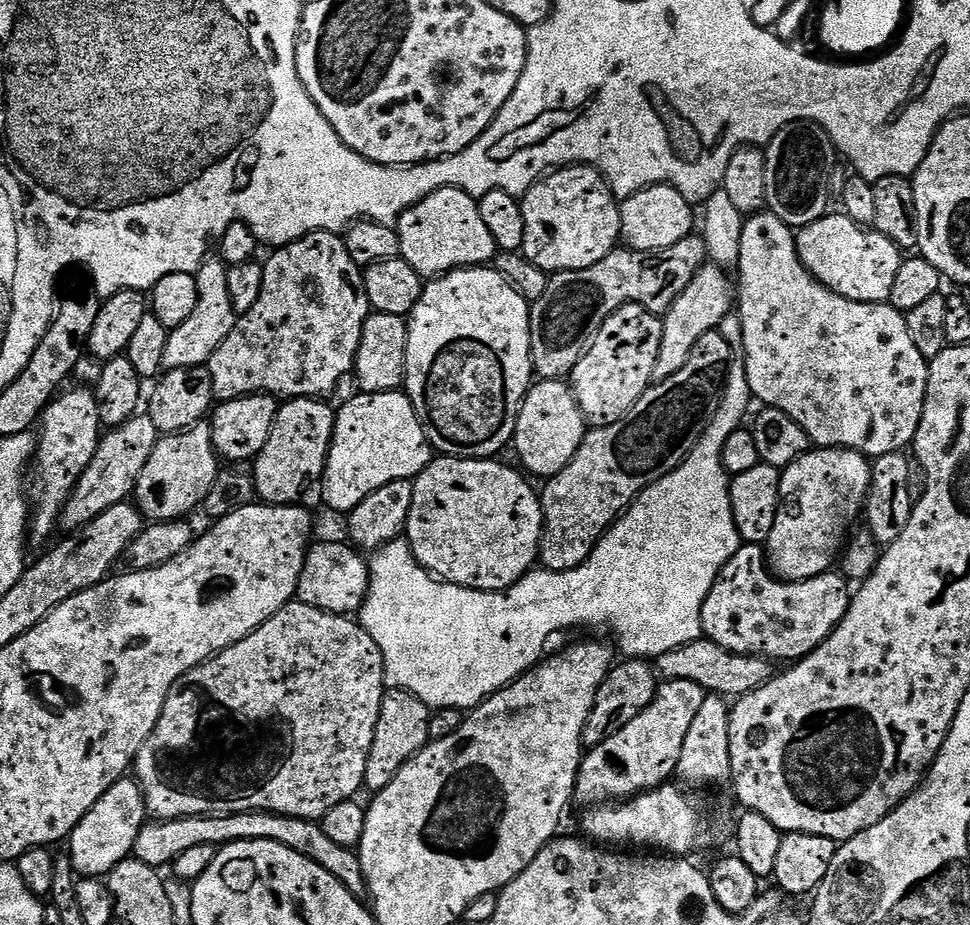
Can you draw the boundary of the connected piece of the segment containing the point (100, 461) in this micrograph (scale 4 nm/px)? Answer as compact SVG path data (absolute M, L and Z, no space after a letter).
M146 414L131 416L122 426L105 431L100 437L100 449L90 460L90 466L86 466L82 478L78 478L66 506L60 511L59 527L65 528L68 534L79 532L94 522L98 514L110 510L110 506L125 503L135 493L138 474L142 474L150 454L154 454L157 439L154 422Z

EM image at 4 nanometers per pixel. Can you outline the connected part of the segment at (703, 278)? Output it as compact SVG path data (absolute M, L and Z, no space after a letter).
M705 263L703 268L694 274L690 286L678 294L678 298L663 313L664 329L662 330L662 346L658 350L658 362L654 362L653 381L670 378L686 366L686 358L690 358L690 350L694 350L694 342L702 338L702 334L715 332L720 323L734 312L734 284L728 281L729 273L719 264Z

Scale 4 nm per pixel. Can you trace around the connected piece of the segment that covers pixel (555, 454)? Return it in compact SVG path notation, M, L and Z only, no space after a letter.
M564 380L533 383L516 419L514 449L524 463L523 471L543 478L557 476L576 457L585 435L586 421L571 387Z

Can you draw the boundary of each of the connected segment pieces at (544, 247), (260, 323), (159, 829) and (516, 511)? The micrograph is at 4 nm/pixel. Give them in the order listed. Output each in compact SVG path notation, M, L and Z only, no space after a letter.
M574 164L555 169L536 181L522 197L526 218L524 256L543 272L577 272L602 262L617 251L620 238L620 204L604 175L595 167Z
M312 232L309 236L303 236L284 248L275 249L271 255L269 260L263 261L262 294L258 297L258 302L254 302L254 306L246 315L237 319L234 330L230 330L226 342L222 342L222 346L218 346L218 350L214 350L214 354L208 359L206 367L212 379L212 394L217 401L237 400L243 396L257 394L267 394L277 398L328 398L328 395L343 382L344 375L347 372L349 375L355 369L358 342L362 342L362 326L370 315L370 305L366 298L364 273L356 265L354 258L350 258L350 250L346 250L343 239L334 232Z
M230 812L211 816L187 816L177 820L156 820L151 823L137 836L135 833L130 844L131 855L146 862L151 868L163 869L171 865L172 861L178 858L178 854L183 854L194 846L223 846L243 840L269 840L310 858L310 862L318 862L318 866L322 866L326 874L334 874L334 878L338 878L338 882L342 882L342 886L346 886L350 891L357 894L365 891L359 855L351 848L335 844L326 834L324 827L314 820L280 816L277 812Z
M437 455L429 462L420 475L415 477L412 489L414 490L414 502L410 502L410 518L406 529L406 539L412 547L414 558L433 576L447 580L449 584L457 584L463 588L473 588L483 592L504 592L510 586L514 586L527 572L533 571L540 555L540 538L544 534L544 508L540 504L540 496L523 480L525 477L519 471L507 468L499 464L499 459L485 458L483 460L466 460L459 456Z

